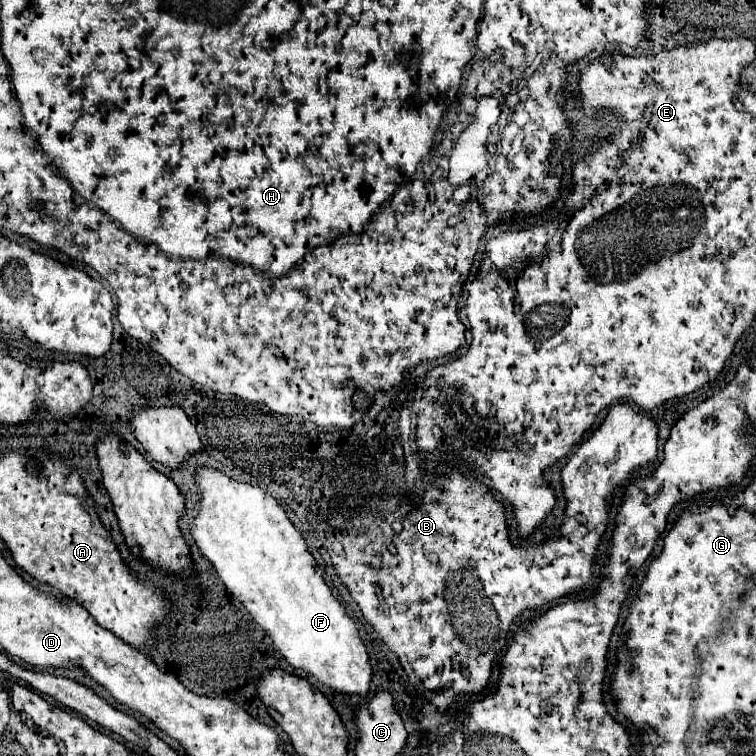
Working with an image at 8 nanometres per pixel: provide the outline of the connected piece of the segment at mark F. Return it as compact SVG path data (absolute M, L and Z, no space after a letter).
M198 465L194 469L194 483L198 495L198 515L190 525L190 533L200 553L218 571L226 589L248 609L254 621L268 631L276 649L294 669L308 673L332 691L360 697L368 695L372 667L360 631L328 589L316 559L310 555L300 531L290 523L278 501L274 501L264 489L238 483L208 465Z

